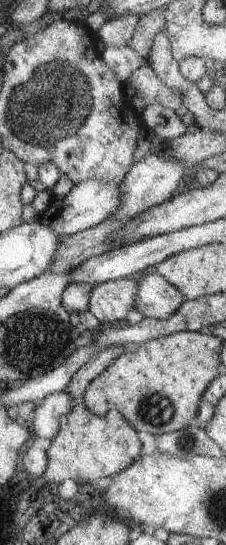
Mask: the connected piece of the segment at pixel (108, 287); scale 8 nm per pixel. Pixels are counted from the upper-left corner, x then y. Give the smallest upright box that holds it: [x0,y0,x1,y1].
[89,277,137,326]

